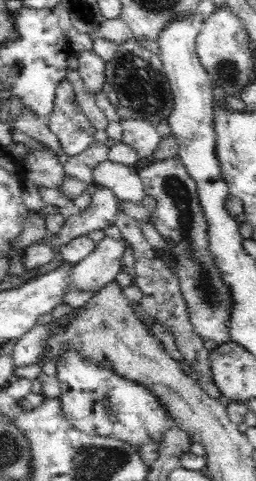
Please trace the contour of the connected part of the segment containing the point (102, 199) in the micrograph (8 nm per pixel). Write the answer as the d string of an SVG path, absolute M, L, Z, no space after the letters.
M93 186L90 205L82 211L71 211L63 228L53 238L55 253L65 243L95 230L104 230L115 224L119 207L118 196L107 187Z

